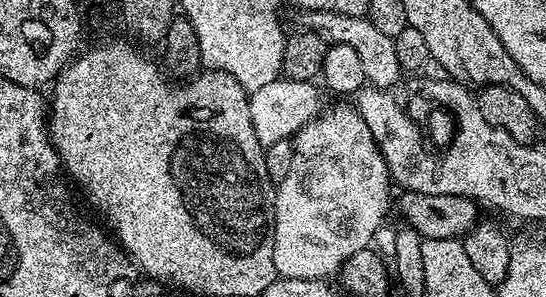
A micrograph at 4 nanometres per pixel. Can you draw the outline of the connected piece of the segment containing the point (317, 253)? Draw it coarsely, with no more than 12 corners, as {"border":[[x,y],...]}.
{"border":[[356,107],[292,137],[278,277],[325,280],[386,223],[391,177]]}

